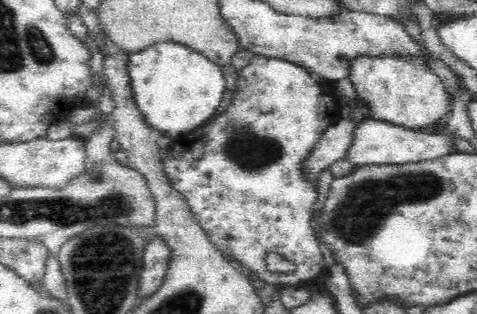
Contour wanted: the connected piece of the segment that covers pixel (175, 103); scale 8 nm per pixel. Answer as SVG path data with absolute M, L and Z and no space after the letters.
M159 41L139 52L131 52L130 55L128 66L134 98L137 107L151 127L165 131L168 137L178 142L188 132L199 130L215 115L219 103L223 101L223 94L227 90L225 76L220 65L178 41Z

